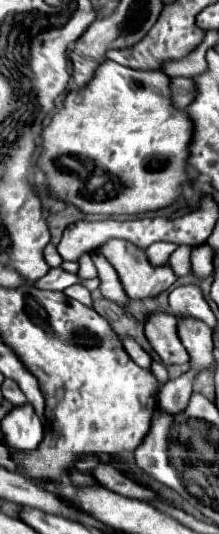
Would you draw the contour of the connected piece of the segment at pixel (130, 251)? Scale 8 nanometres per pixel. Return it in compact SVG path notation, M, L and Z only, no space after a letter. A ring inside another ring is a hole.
M122 240L106 242L100 248L100 252L116 268L126 294L134 300L158 296L160 292L168 290L176 282L176 276L168 264L152 266L144 250L132 246L130 242L122 242Z

